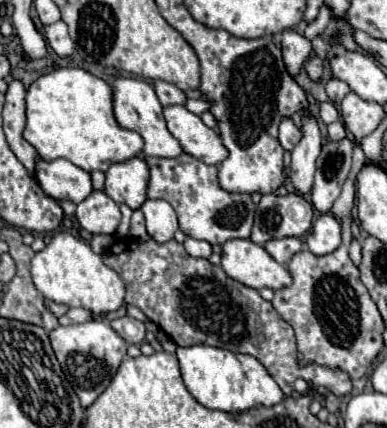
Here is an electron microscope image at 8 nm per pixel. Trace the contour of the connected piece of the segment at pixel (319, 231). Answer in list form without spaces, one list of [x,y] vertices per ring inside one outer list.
[[[321,214],[307,234],[307,246],[313,254],[331,254],[341,244],[341,226],[333,214]]]

